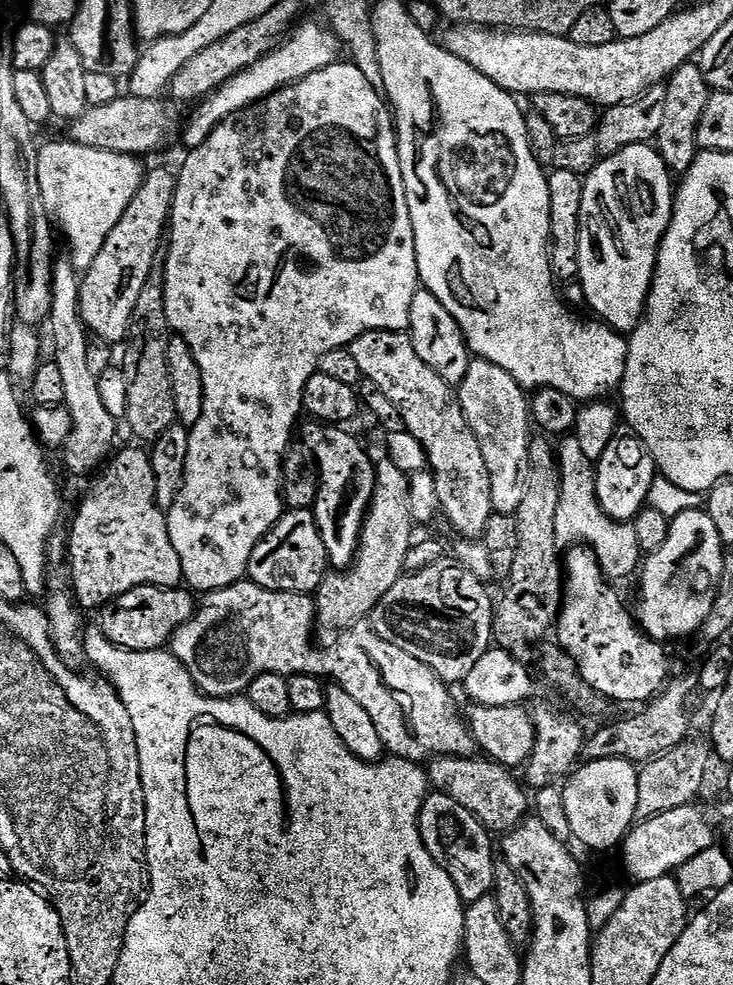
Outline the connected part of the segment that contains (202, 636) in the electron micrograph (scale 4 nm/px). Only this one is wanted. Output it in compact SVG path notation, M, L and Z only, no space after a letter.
M245 578L239 584L231 584L216 592L207 593L199 601L190 620L173 633L170 651L180 659L184 669L205 696L239 697L247 693L250 682L254 682L258 674L267 672L277 672L278 675L287 677L310 674L340 684L348 694L353 695L366 709L366 714L370 714L370 719L378 730L378 738L382 738L385 749L393 757L424 762L429 757L470 756L477 751L476 739L468 728L468 721L456 709L456 700L448 693L451 692L449 685L434 670L430 670L426 662L418 662L418 658L406 654L406 650L398 650L394 642L386 642L386 638L378 635L368 622L343 629L337 635L340 637L329 648L319 648L312 644L312 627L315 629L317 624L316 601L311 595L266 590Z

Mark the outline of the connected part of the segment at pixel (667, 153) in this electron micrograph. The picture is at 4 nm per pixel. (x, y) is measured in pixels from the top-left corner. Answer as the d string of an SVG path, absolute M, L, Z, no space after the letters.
M696 62L678 66L678 70L674 70L674 74L668 77L664 88L666 94L665 110L663 111L661 128L654 139L654 147L666 162L669 172L683 174L690 170L694 158L698 155L696 143L698 122L702 122L702 114L706 110L713 89L708 83L707 71Z

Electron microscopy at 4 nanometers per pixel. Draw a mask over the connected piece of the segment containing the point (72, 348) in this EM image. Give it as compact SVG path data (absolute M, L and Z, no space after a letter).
M69 259L55 261L52 272L52 302L48 327L54 344L53 361L61 371L65 384L64 406L70 410L71 432L64 443L62 455L65 466L76 476L93 475L109 457L112 443L117 443L116 419L107 413L102 394L98 391L99 377L90 370L89 333L80 317L80 280Z

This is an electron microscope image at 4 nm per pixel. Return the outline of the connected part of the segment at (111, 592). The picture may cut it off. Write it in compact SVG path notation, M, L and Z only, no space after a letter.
M121 447L121 452L116 452L103 465L102 471L92 480L97 479L93 482L88 497L81 502L80 509L76 512L76 521L68 536L68 560L72 564L70 588L81 609L99 610L120 595L143 584L175 588L183 581L182 562L178 562L178 550L174 550L174 542L170 542L168 517L165 509L160 508L156 501L151 455L145 449L143 452L136 447Z

